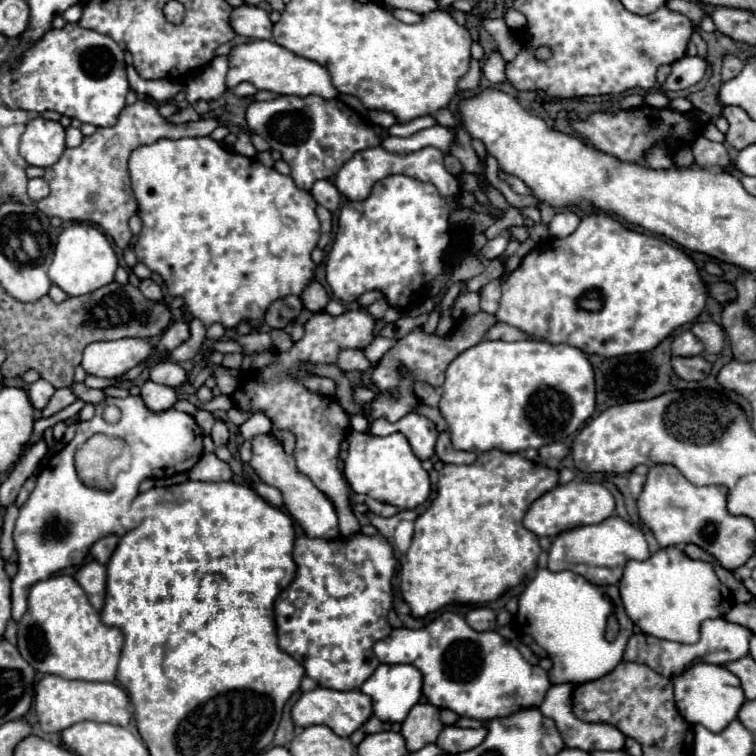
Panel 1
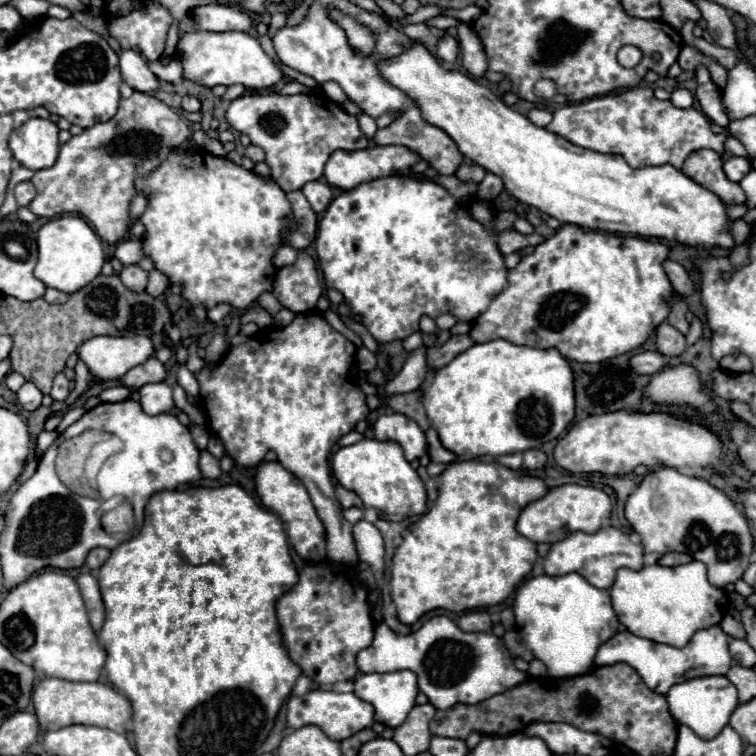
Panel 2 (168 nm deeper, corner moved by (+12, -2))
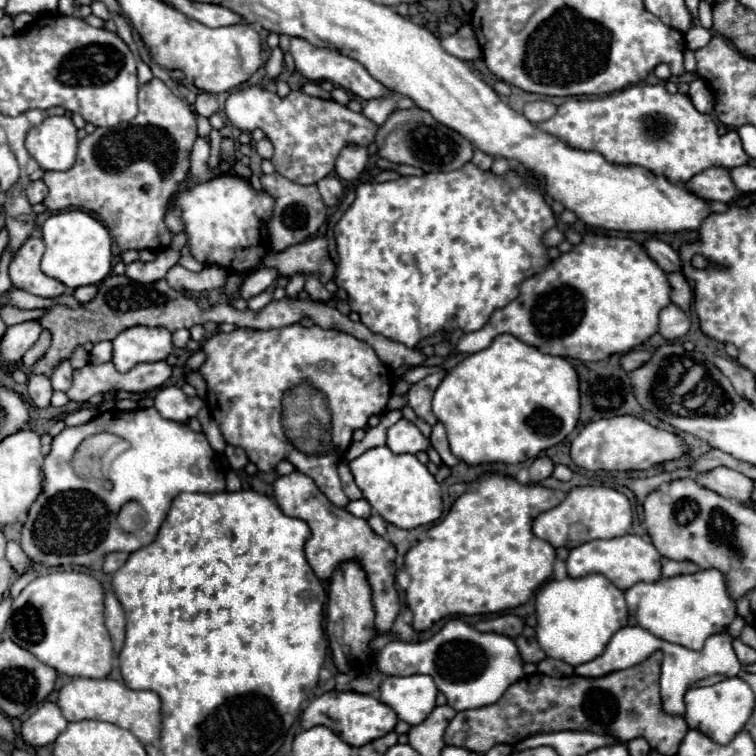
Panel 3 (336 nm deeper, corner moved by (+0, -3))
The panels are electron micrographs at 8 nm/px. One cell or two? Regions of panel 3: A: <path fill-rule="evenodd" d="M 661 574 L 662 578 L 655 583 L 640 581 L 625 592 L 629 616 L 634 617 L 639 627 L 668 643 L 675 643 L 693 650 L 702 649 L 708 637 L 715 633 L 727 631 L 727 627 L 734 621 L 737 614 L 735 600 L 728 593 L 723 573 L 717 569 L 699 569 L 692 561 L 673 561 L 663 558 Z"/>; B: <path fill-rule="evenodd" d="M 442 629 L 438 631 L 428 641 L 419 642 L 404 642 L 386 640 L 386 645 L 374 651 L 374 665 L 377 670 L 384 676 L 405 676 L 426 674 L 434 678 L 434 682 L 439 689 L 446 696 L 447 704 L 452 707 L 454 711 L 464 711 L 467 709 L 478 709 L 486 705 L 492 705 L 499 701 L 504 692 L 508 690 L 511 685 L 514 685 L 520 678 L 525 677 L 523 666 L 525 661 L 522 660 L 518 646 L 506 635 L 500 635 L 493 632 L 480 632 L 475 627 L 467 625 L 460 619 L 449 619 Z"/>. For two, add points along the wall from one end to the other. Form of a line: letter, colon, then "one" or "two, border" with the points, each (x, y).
A: two, border (699, 569), (693, 573), (662, 578)
B: one

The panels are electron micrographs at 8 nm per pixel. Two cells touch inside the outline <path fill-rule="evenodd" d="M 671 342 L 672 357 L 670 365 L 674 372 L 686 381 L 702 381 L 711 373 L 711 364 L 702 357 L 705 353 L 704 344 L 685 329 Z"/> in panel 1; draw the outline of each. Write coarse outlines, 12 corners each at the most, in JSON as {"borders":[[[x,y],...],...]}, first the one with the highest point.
{"borders":[[[685,329],[671,342],[672,356],[705,353],[704,344]],[[702,355],[672,356],[670,365],[686,381],[702,381],[711,364]]]}

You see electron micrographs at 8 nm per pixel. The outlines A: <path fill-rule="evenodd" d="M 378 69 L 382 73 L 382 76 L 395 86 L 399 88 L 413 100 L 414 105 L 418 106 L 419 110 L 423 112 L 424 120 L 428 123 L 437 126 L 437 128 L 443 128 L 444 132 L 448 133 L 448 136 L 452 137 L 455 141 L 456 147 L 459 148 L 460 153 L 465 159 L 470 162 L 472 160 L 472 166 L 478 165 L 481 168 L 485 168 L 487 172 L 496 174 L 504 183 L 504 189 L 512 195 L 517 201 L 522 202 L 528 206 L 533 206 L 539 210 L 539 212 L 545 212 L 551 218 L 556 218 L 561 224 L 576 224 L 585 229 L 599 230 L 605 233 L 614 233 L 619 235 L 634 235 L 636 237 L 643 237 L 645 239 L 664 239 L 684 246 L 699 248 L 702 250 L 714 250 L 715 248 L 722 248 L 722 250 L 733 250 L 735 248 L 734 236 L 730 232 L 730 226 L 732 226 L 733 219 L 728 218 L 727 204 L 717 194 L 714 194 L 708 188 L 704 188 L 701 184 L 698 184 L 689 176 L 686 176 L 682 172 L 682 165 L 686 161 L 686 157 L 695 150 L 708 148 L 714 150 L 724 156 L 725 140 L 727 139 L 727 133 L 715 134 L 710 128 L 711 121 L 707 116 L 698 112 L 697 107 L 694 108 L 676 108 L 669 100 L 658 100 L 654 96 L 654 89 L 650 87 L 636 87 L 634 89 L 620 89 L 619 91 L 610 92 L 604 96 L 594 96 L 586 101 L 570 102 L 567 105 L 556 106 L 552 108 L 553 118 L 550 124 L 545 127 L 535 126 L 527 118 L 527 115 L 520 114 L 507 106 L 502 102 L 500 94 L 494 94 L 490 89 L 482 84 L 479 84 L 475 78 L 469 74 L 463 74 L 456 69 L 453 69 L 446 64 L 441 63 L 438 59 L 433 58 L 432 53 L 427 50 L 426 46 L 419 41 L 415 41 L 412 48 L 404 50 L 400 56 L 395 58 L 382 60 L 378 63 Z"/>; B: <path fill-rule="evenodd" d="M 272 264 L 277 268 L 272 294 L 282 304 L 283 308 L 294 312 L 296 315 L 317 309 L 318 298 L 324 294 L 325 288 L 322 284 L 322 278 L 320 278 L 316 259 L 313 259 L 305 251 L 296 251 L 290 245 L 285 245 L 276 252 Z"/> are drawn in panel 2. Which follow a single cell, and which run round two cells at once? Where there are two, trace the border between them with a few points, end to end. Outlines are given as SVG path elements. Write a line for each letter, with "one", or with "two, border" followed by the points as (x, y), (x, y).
A: two, border (544, 127), (582, 147), (602, 153), (618, 154), (632, 167), (669, 163), (680, 169)
B: two, border (299, 251), (293, 263), (277, 269)

